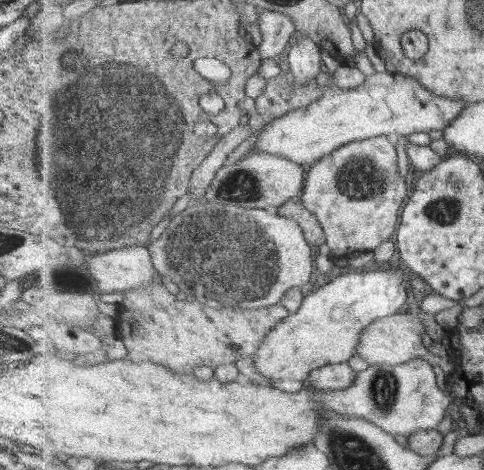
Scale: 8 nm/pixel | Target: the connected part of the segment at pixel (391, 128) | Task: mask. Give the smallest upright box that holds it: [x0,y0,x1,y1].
[251,72,468,168]

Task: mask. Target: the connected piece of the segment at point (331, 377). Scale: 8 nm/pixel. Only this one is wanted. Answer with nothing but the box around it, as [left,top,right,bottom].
[307,363,357,390]

